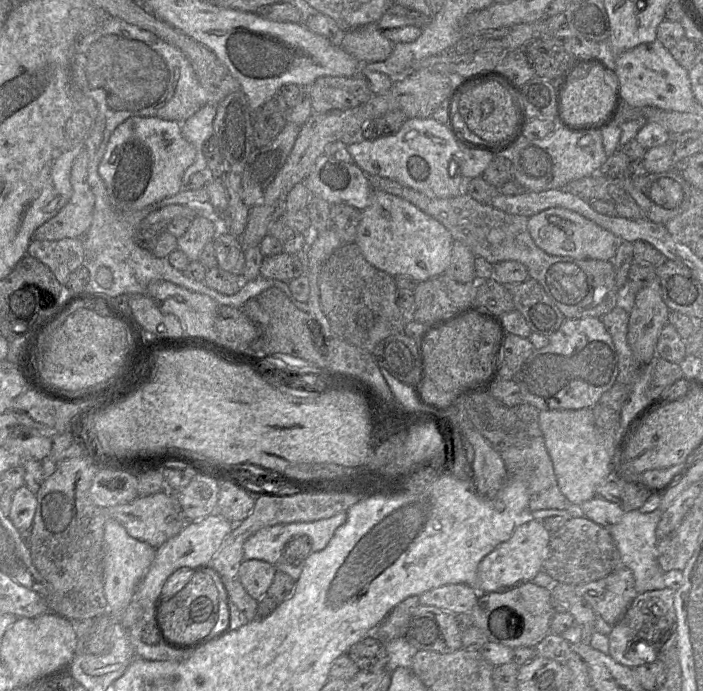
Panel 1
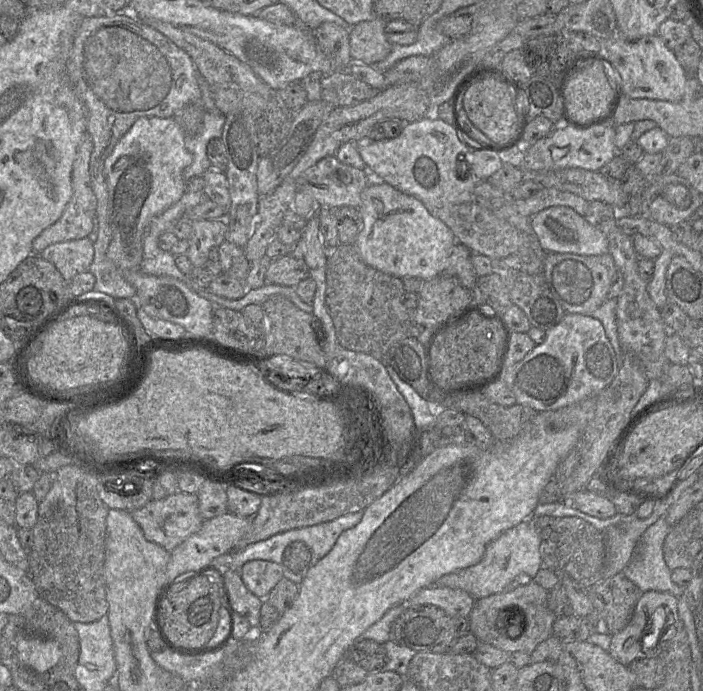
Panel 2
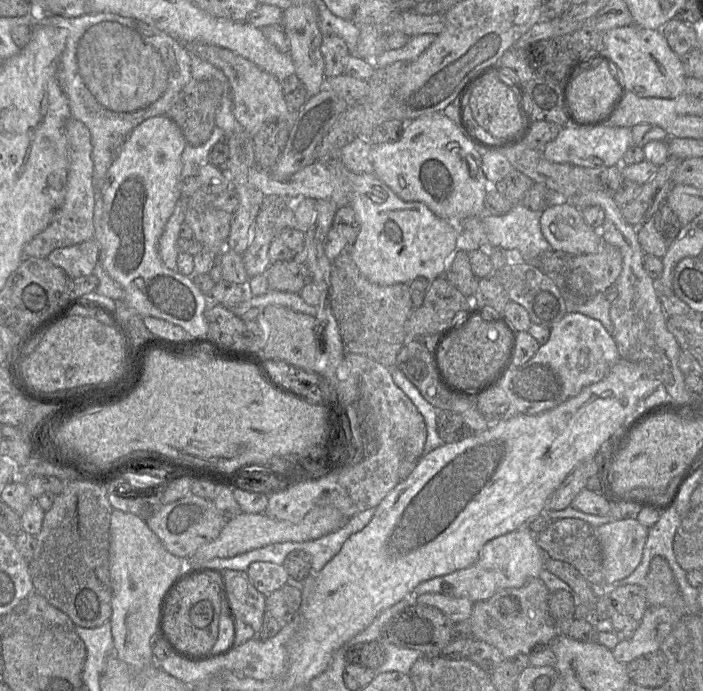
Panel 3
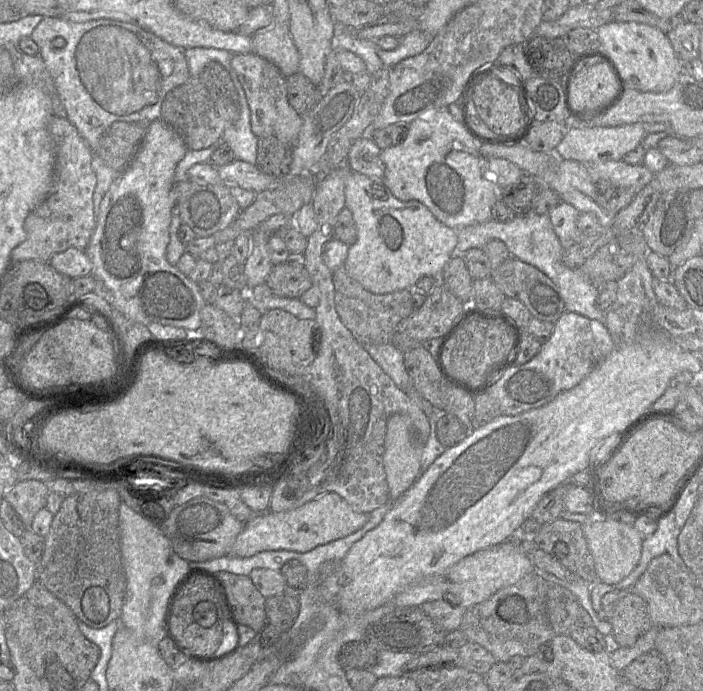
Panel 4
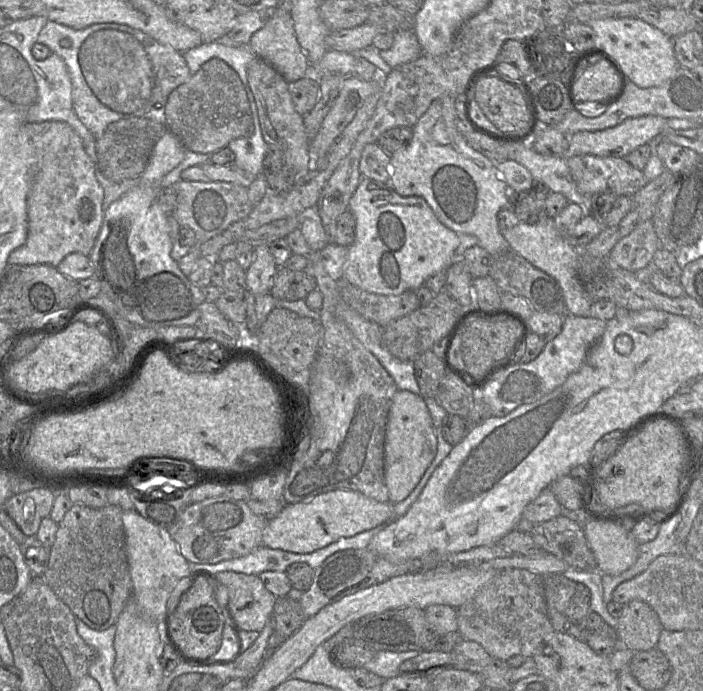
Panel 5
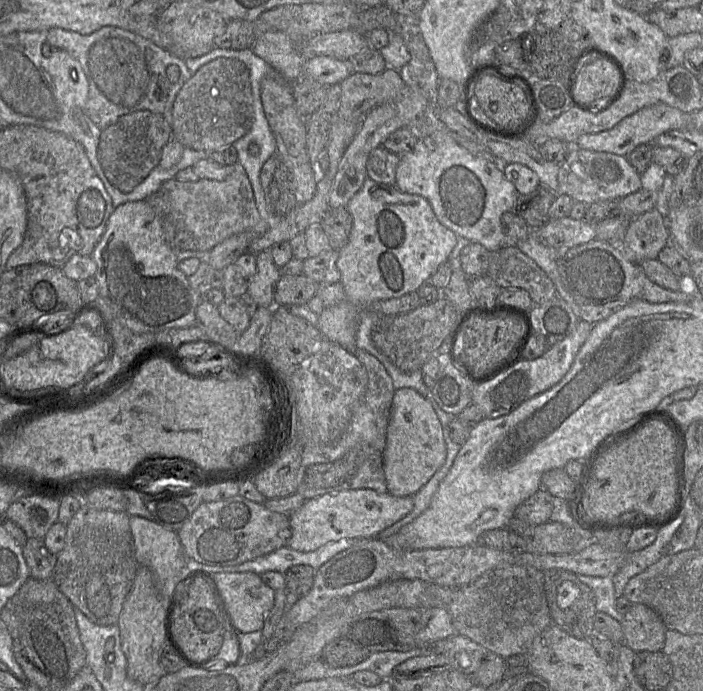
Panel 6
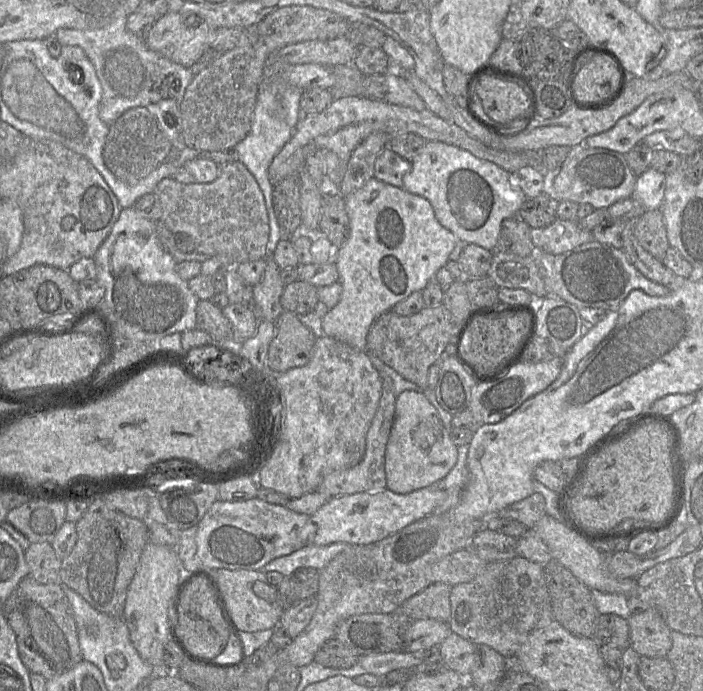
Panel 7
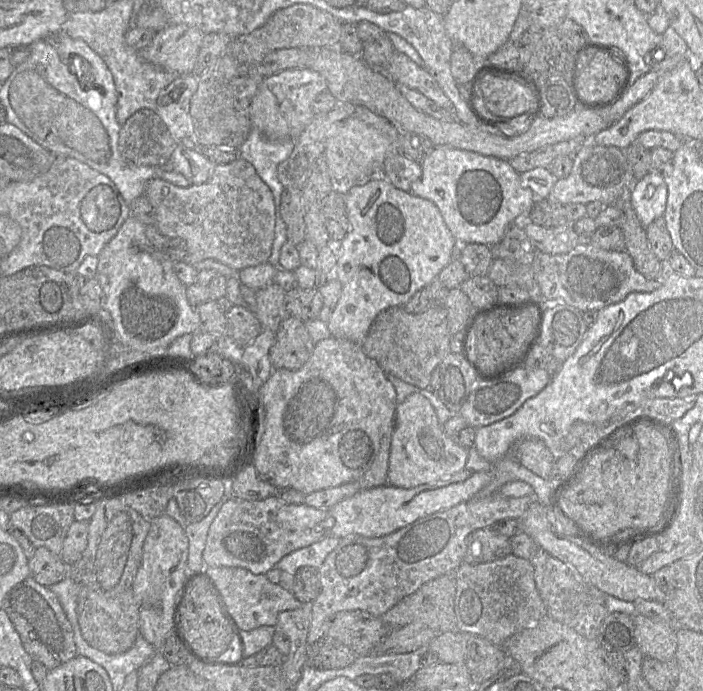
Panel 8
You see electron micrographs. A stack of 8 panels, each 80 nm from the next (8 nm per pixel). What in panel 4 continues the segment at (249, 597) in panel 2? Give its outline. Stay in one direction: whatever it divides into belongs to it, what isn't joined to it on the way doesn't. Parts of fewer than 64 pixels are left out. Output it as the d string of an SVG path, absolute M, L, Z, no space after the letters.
M220 571L231 611L238 623L259 634L266 625L266 598L255 587L250 576Z

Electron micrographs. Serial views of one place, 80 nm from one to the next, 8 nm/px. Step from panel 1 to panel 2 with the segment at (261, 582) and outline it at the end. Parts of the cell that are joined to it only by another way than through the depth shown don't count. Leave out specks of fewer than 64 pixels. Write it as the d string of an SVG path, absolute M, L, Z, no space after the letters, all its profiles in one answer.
M252 560L239 571L245 586L257 597L265 599L283 578L283 566L266 560Z

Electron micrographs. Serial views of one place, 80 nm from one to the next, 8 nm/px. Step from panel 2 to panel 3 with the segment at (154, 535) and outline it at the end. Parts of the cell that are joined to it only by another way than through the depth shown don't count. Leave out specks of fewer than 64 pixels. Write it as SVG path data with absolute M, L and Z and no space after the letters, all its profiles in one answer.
M193 493L163 505L157 513L145 521L165 548L181 559L190 559L200 546L216 539L227 522L212 500Z

